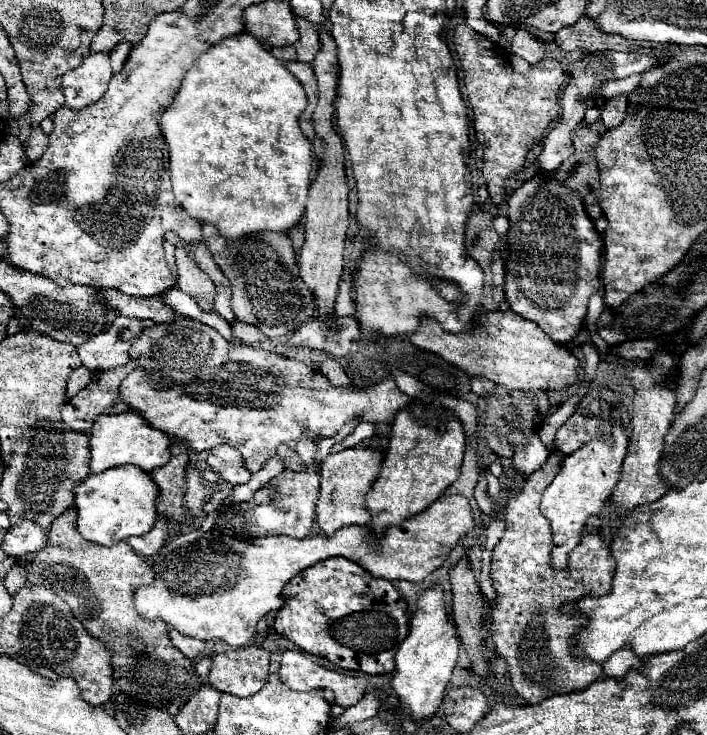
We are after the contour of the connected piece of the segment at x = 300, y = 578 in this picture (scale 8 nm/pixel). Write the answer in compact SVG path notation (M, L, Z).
M343 556L327 558L301 574L297 574L283 590L283 606L275 616L275 632L295 642L301 650L323 656L329 662L345 670L361 670L367 674L387 674L395 668L395 652L405 640L407 628L407 604L389 580L373 578L357 562Z

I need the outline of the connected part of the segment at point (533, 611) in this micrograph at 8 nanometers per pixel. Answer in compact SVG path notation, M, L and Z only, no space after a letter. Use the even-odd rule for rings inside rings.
M551 454L547 462L533 472L525 482L519 486L513 486L509 490L509 502L505 506L505 536L499 540L499 544L493 548L493 562L491 562L491 582L495 588L495 600L489 608L489 630L491 638L495 642L495 650L507 660L511 684L515 690L529 702L537 704L553 694L567 694L581 688L587 688L593 680L601 678L603 668L597 662L591 660L575 660L573 658L573 632L585 622L583 616L569 616L561 614L561 606L565 602L575 602L587 594L603 596L611 588L613 580L613 558L609 556L609 542L601 540L599 526L601 520L597 516L591 516L587 521L587 530L581 537L579 545L570 553L568 568L565 570L551 570L551 526L545 522L545 516L539 512L539 500L545 490L545 486L555 478L559 472L559 458Z

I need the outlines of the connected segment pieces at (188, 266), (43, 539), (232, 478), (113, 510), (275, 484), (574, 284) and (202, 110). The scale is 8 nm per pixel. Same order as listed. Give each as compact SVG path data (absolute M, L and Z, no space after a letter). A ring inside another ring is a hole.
M177 246L175 250L175 258L177 258L177 288L189 294L201 306L203 312L213 312L215 284L203 270L199 270L197 264L193 264L193 260L181 246Z
M23 520L19 526L7 530L1 548L7 552L7 556L21 556L45 548L47 542L49 542L49 534L39 522Z
M229 446L211 448L205 454L205 460L213 472L221 474L233 486L247 482L251 476L251 472L247 472L247 468L241 464L241 456L237 456L237 452L233 452Z
M117 466L101 474L89 474L75 488L77 530L91 542L113 546L129 536L147 534L157 522L157 486L149 480L147 472L137 466Z
M301 440L297 446L297 454L307 464L305 472L293 472L291 476L283 476L283 472L261 486L253 500L239 502L239 504L223 504L219 508L219 518L215 522L215 530L221 534L233 534L241 540L251 540L259 536L273 536L273 534L287 534L293 538L303 538L313 532L315 522L315 502L317 502L317 490L319 490L319 476L317 476L317 462L315 458L315 442L313 440Z
M537 172L533 178L523 182L521 188L507 198L507 218L511 222L507 232L507 258L505 258L505 298L513 312L525 320L533 320L539 328L559 346L567 346L581 332L587 316L589 296L601 286L601 250L603 240L589 218L583 198L577 190L557 182L551 174Z
M243 32L239 36L227 38L225 42L219 42L215 46L211 46L201 56L201 60L197 60L193 64L193 68L187 70L185 80L183 80L175 100L163 112L161 124L159 124L161 130L163 130L163 136L167 140L167 146L169 146L169 154L171 154L169 156L169 166L171 166L173 194L175 194L177 202L185 208L185 212L189 216L193 216L201 224L213 224L219 230L219 234L225 236L229 242L239 240L239 238L249 236L249 234L259 234L259 232L289 232L291 228L295 228L301 222L303 214L305 214L307 190L309 190L311 176L313 176L313 166L315 166L315 158L313 158L313 152L311 152L311 142L309 142L309 138L303 136L303 132L299 128L299 116L301 116L301 112L305 108L307 108L307 96L305 96L305 90L299 84L299 80L285 68L285 64L281 60L271 56L255 36ZM225 144L237 144L237 160L233 160L233 152L229 152L229 148L225 148Z

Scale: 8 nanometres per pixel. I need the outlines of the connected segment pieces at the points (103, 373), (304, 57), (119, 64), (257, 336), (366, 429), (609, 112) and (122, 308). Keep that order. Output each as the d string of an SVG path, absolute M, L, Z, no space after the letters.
M129 360L123 366L115 366L109 370L99 370L93 374L91 384L85 390L79 390L65 406L63 420L75 432L89 432L93 420L101 414L119 414L127 410L127 404L119 398L119 386L129 372L133 372L135 364Z
M301 16L295 18L297 20L297 30L299 30L299 42L295 44L297 50L297 60L301 62L309 62L315 58L317 50L319 50L319 34L313 28L313 24L309 24L307 20L301 20Z
M119 44L111 50L109 58L111 58L111 68L113 68L113 74L119 72L123 66L125 66L125 60L129 58L129 52L131 52L131 44Z
M235 320L231 324L231 328L233 328L233 336L237 336L243 344L261 344L267 340L257 328L253 328L251 324L245 324L241 320Z
M361 422L342 444L337 443L333 447L333 452L337 453L349 447L353 447L365 439L371 438L375 433L375 425L369 422Z
M617 96L617 98L609 98L603 112L601 112L601 120L603 126L609 128L617 128L621 124L621 120L625 120L627 114L627 98L625 96Z
M115 288L103 290L105 292L105 300L109 300L109 310L117 312L119 316L125 318L137 318L137 320L151 320L151 322L171 322L177 318L177 312L173 308L169 308L163 300L161 294L151 296L151 298L133 298L133 296L125 296L123 292L117 292Z

